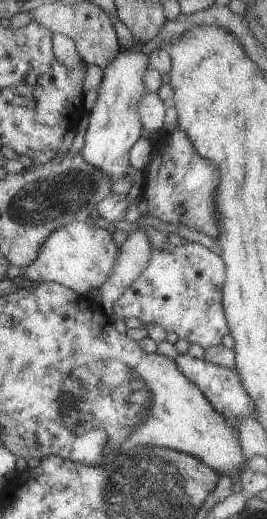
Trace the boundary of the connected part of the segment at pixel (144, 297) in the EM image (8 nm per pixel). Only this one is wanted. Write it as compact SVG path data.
M186 240L177 247L153 247L147 267L113 303L114 313L122 318L137 317L150 326L161 325L166 332L173 331L179 338L206 350L221 344L223 337L231 333L222 302L224 281L222 257L202 244Z

